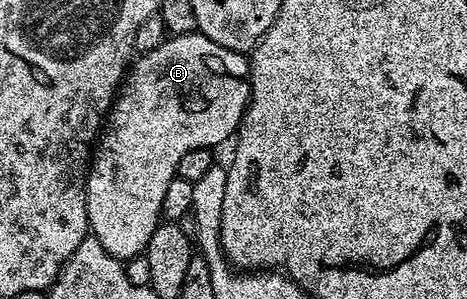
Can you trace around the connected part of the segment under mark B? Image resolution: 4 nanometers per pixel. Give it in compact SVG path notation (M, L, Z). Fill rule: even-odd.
M199 32L165 37L164 41L158 44L153 51L139 55L131 63L130 69L127 71L126 77L113 101L112 108L106 115L106 125L95 143L88 172L88 228L91 237L96 238L98 244L102 244L102 248L106 248L106 252L110 252L110 256L127 260L141 257L147 251L150 236L162 222L160 201L166 192L166 188L170 185L170 180L178 177L176 169L178 164L182 164L182 156L186 156L186 152L190 152L194 148L217 148L216 146L222 145L227 138L229 141L239 130L244 112L248 109L248 97L252 91L249 74L250 62L243 53L222 48L211 42L205 34Z

